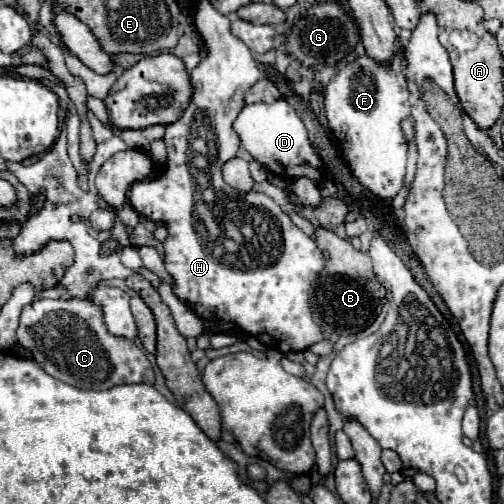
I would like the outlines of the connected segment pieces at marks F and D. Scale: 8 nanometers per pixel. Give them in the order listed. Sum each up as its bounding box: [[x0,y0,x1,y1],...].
[[324,44,410,200],[234,98,322,184]]

